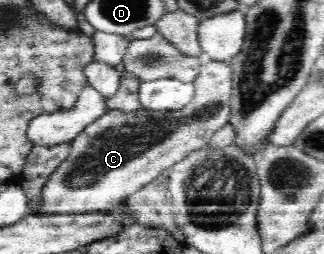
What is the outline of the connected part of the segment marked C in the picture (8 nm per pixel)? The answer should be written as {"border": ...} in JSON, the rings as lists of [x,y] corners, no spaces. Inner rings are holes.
{"border":[[[204,60],[198,69],[198,76],[192,81],[195,88],[193,99],[179,111],[153,113],[140,108],[137,112],[125,113],[120,110],[107,110],[97,121],[83,129],[71,143],[69,156],[53,171],[39,192],[38,207],[32,213],[39,216],[53,214],[105,212],[126,200],[129,195],[153,179],[157,179],[165,169],[185,159],[193,151],[207,147],[211,137],[230,121],[230,97],[232,92],[232,67],[229,61]]]}

